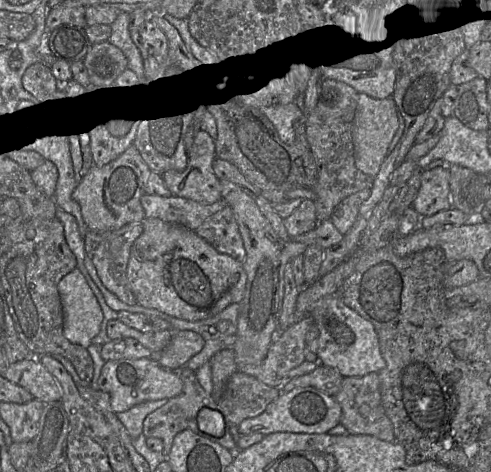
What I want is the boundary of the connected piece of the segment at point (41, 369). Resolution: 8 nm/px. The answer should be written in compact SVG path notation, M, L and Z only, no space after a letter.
M31 355L29 358L8 364L3 377L26 389L35 399L44 404L60 401L61 388L39 358Z

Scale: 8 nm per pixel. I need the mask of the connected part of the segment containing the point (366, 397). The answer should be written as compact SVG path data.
M379 373L343 378L341 388L334 398L341 406L341 423L349 434L370 435L386 442L395 441L393 425L382 404Z

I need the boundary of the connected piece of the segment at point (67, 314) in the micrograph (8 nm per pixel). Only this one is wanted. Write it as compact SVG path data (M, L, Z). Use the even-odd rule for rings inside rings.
M77 267L60 280L58 290L64 312L65 337L74 344L88 348L92 345L92 339L100 332L103 321L103 311L96 296Z

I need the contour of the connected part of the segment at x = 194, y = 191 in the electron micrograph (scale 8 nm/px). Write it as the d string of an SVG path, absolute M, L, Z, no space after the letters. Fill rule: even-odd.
M202 127L193 139L186 168L166 171L162 179L174 196L201 204L215 203L222 199L220 180L213 171L215 158L215 139L209 127Z

